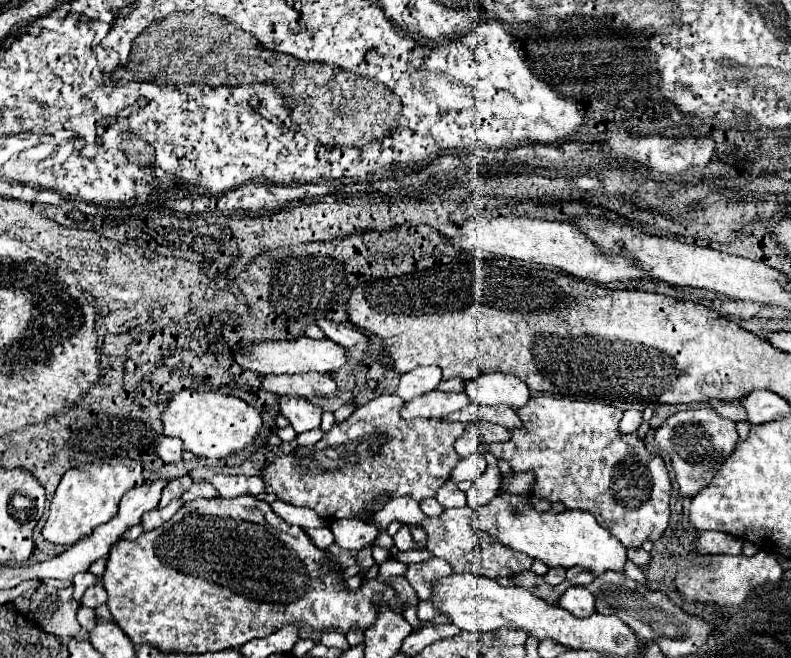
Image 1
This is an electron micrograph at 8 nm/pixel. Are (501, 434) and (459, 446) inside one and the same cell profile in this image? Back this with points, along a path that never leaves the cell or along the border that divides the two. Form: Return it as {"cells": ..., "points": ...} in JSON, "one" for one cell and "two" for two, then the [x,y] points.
{"cells":"two","points":[[477,424],[477,426],[482,430],[483,433],[483,444]]}

